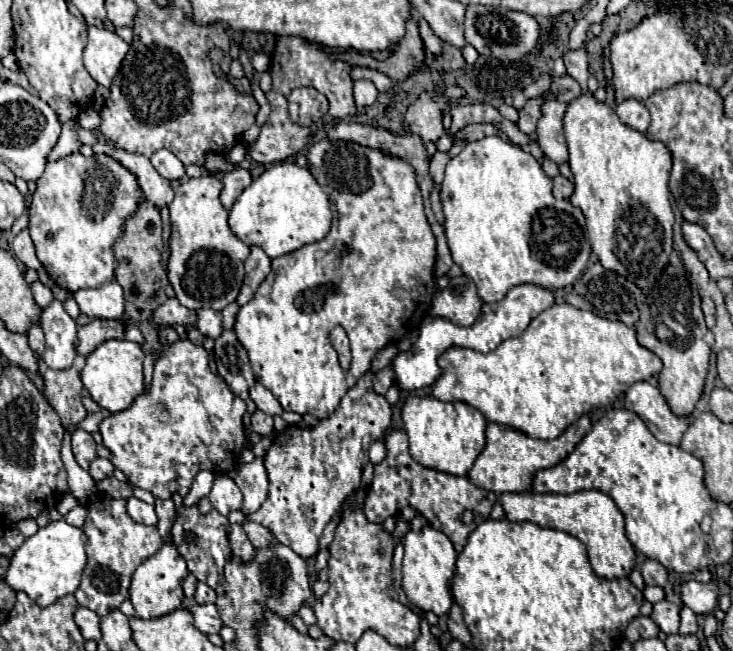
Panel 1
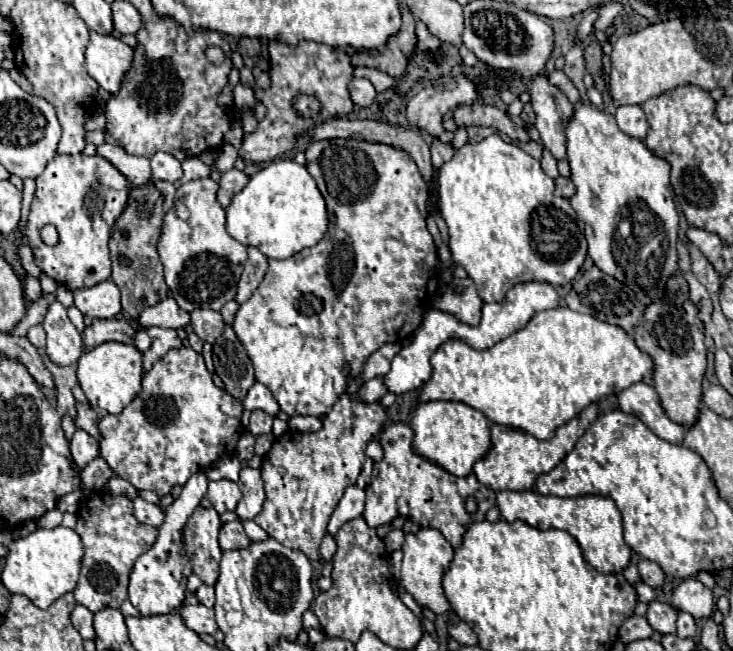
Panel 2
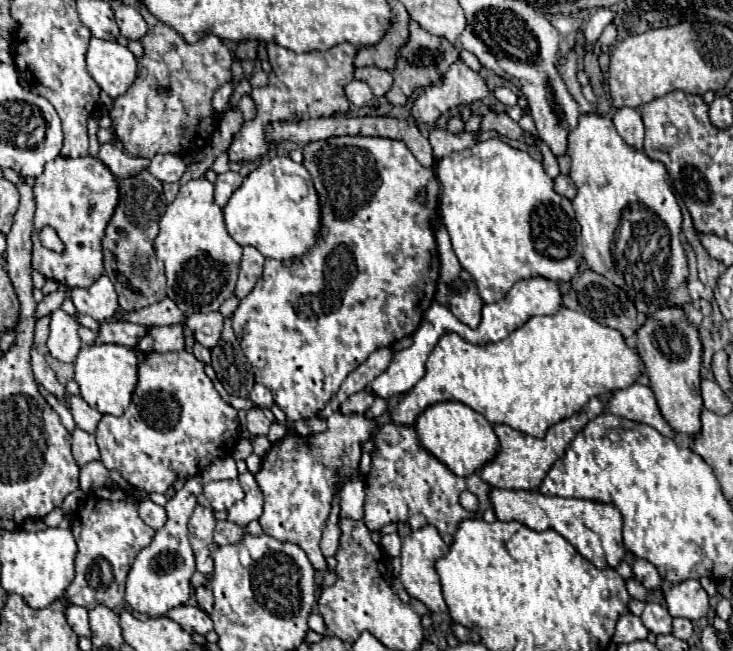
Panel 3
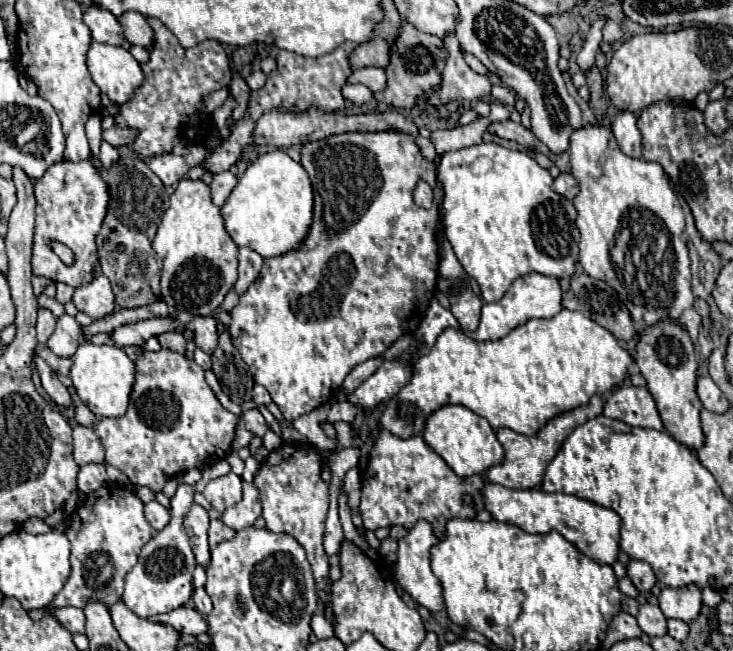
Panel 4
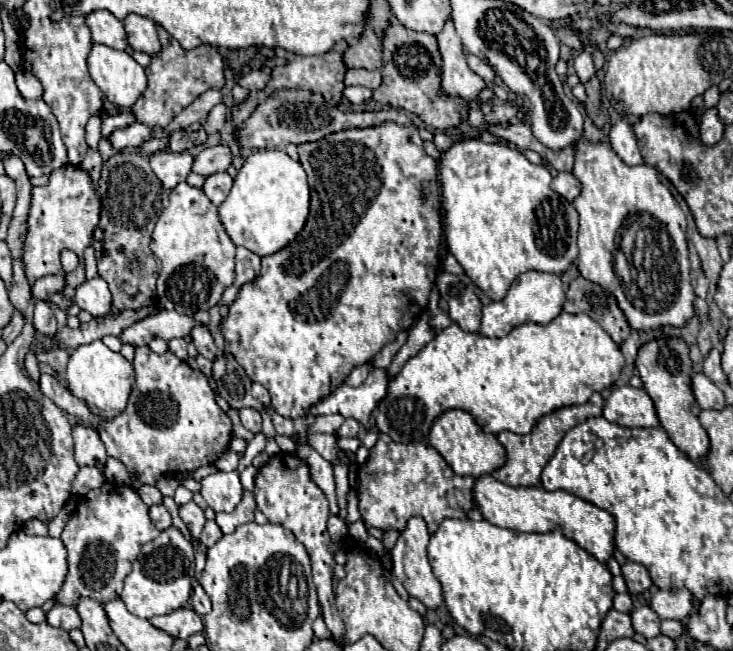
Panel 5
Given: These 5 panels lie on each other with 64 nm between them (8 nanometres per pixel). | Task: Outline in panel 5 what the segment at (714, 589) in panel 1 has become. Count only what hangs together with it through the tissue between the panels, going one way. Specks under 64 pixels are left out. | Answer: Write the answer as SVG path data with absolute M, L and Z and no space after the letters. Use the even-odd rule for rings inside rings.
M658 590L650 606L662 620L686 620L696 610L696 600L692 600L692 592L688 590Z

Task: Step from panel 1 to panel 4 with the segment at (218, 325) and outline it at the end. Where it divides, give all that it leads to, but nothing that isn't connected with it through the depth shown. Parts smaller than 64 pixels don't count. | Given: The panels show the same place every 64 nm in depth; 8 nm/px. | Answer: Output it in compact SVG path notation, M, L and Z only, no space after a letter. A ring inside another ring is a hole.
M194 316L186 328L194 332L194 342L198 348L202 348L204 352L212 354L216 344L218 344L218 328L216 328L218 320L214 316Z

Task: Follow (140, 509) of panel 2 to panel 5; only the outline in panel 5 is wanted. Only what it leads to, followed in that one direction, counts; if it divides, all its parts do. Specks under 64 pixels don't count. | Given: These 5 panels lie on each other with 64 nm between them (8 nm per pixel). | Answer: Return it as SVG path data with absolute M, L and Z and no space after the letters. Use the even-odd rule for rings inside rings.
M154 504L154 506L150 506L148 508L148 512L150 512L150 520L152 520L152 524L158 528L158 530L166 530L168 526L172 526L172 518L170 518L170 514L168 514L168 510L160 504Z

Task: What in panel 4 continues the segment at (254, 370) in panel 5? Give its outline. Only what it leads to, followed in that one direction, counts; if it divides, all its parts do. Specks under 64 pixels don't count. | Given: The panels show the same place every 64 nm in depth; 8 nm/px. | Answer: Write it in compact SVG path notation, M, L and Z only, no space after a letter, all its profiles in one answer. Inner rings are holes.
M346 132L328 136L324 140L308 142L300 148L302 154L302 166L308 172L314 188L314 222L308 232L308 238L304 240L302 248L292 250L284 256L276 258L264 258L264 266L260 272L260 278L246 290L244 296L240 296L240 304L232 310L232 326L230 336L234 340L234 346L240 350L244 362L250 366L250 372L254 376L254 382L264 386L272 400L278 404L280 412L286 420L296 420L304 414L310 414L314 408L326 404L342 386L348 372L368 358L384 354L384 350L396 342L402 334L412 334L420 326L424 312L428 310L428 304L434 296L436 282L438 282L438 224L440 224L440 202L442 202L442 188L436 180L436 166L434 162L428 162L422 158L416 142L412 136L406 136L402 132ZM424 180L430 184L434 192L432 206L428 210L420 208L412 200L412 192L416 184Z

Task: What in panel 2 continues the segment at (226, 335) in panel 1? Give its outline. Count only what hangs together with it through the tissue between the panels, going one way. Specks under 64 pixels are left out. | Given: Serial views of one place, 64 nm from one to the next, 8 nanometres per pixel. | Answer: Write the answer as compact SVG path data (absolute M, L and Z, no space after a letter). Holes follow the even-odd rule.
M226 326L222 336L214 342L214 370L226 390L236 398L244 398L246 390L256 382L252 362L232 326ZM236 382L240 384L240 390L236 388Z

